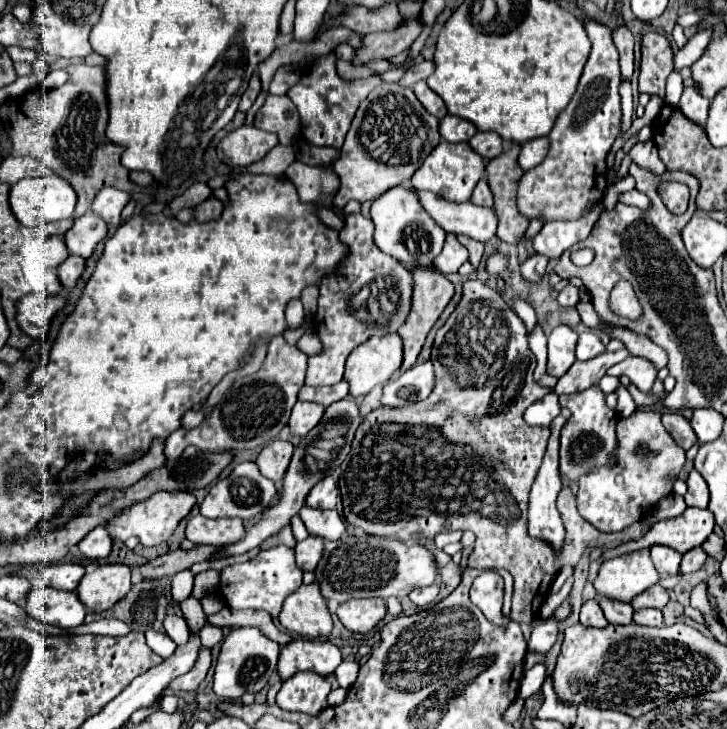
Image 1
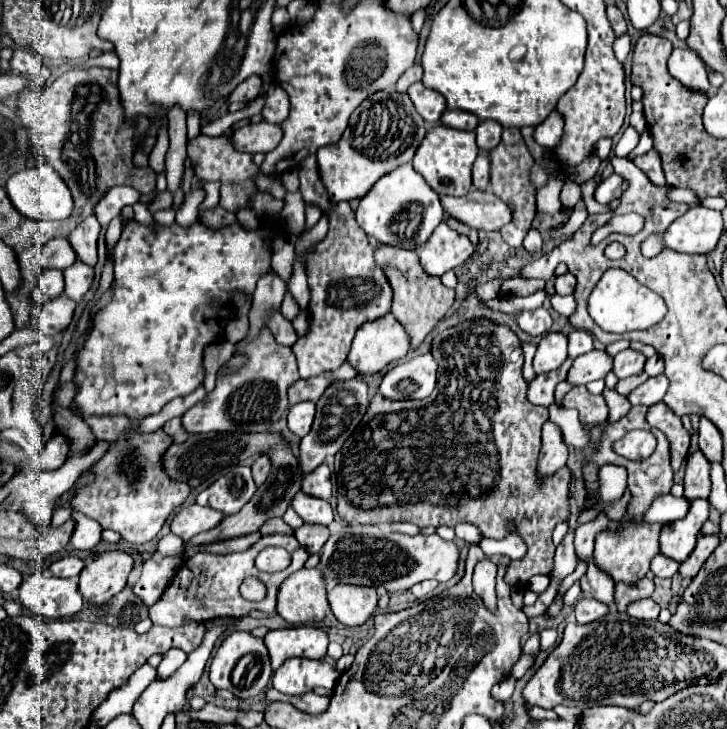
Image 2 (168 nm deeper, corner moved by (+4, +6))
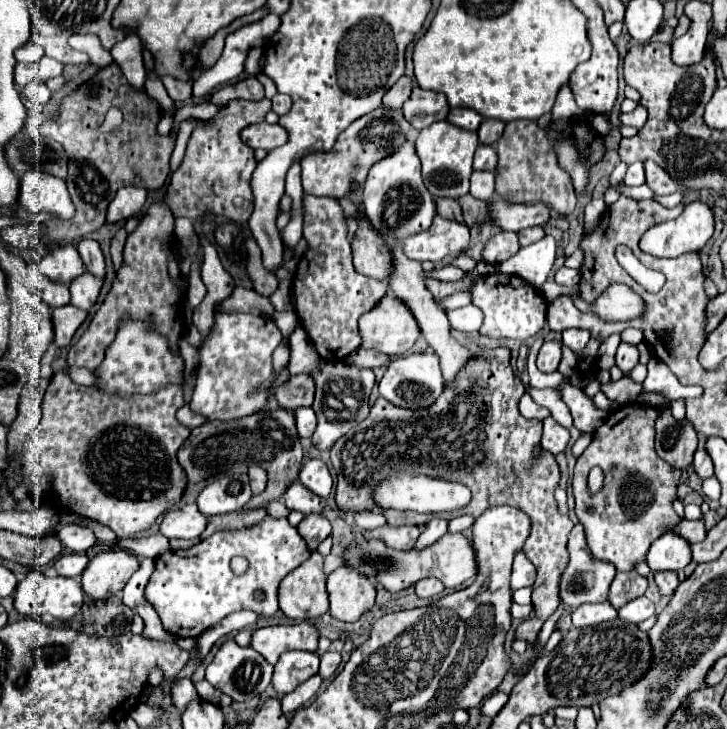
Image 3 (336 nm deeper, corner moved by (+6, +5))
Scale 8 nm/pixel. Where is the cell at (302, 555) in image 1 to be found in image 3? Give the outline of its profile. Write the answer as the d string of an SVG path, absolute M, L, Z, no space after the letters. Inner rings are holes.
M306 515L298 525L298 533L306 545L316 551L316 547L330 535L330 521L324 515Z

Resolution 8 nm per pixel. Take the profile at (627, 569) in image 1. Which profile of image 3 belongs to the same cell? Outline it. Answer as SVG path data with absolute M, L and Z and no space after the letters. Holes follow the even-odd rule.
M644 403L622 405L622 409L610 413L604 425L594 431L592 443L584 449L584 453L578 457L574 467L572 489L576 497L576 517L586 529L588 547L596 559L612 563L618 571L634 571L634 567L646 559L646 553L650 545L656 541L656 537L672 531L682 521L672 509L672 499L676 497L676 485L682 471L674 469L672 465L666 465L666 461L662 461L662 457L658 457L654 449L656 415L658 411L652 405L644 405ZM594 465L600 465L604 471L604 487L592 495L588 489L588 471Z

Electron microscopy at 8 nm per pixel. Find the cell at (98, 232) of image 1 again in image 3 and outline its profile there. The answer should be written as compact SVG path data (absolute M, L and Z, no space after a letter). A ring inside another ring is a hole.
M82 239L78 245L76 245L82 261L84 261L84 267L86 271L90 271L92 275L98 275L98 277L104 277L104 255L100 251L100 245L92 239Z

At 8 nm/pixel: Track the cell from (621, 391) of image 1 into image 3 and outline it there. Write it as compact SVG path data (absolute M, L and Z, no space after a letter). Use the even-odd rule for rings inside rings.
M652 357L648 361L648 377L642 385L644 385L644 393L658 393L670 403L676 399L682 399L682 397L702 395L700 387L680 385L678 379L670 373L670 369L666 369L666 365L658 357Z

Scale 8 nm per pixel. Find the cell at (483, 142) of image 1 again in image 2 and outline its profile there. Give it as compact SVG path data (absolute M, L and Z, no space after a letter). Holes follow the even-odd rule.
M484 120L476 128L476 142L478 148L484 152L496 148L496 144L500 144L500 136L502 136L502 126L496 120Z

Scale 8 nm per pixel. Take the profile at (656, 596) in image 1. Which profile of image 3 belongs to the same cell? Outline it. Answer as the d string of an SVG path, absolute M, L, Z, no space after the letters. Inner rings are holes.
M636 571L630 573L618 573L610 585L610 597L608 601L612 603L614 609L620 609L622 605L626 605L628 601L642 597L646 591L648 583L646 577L638 575Z

